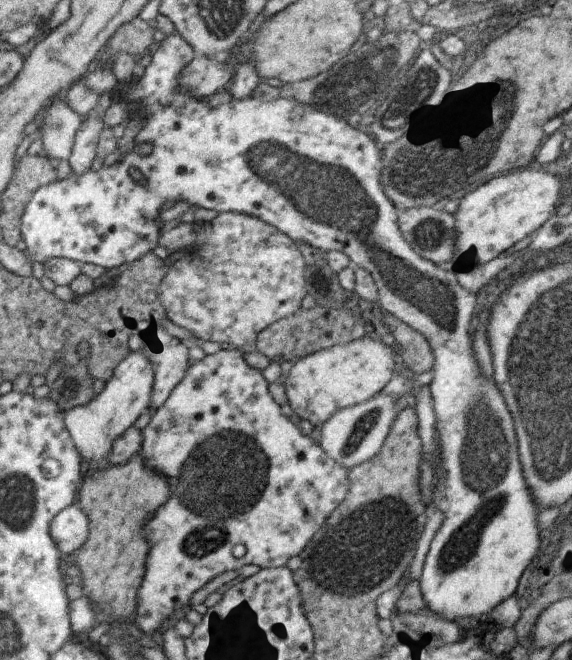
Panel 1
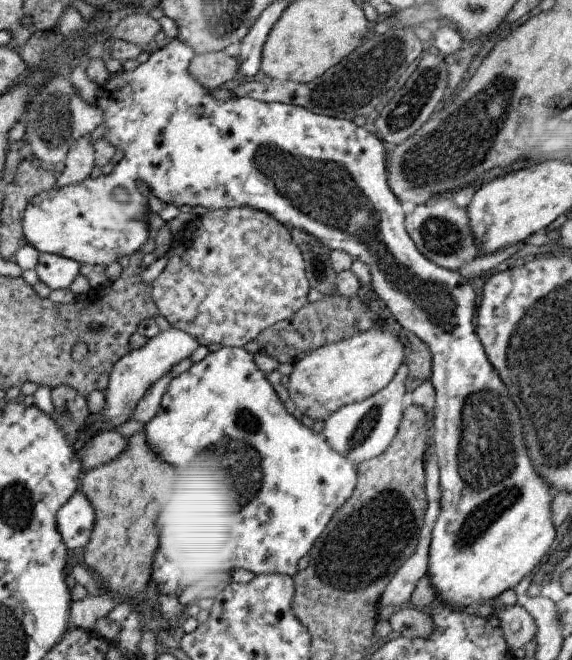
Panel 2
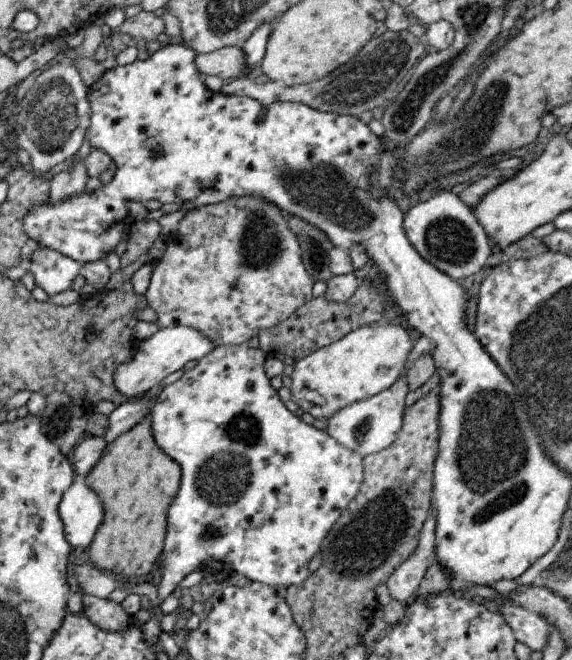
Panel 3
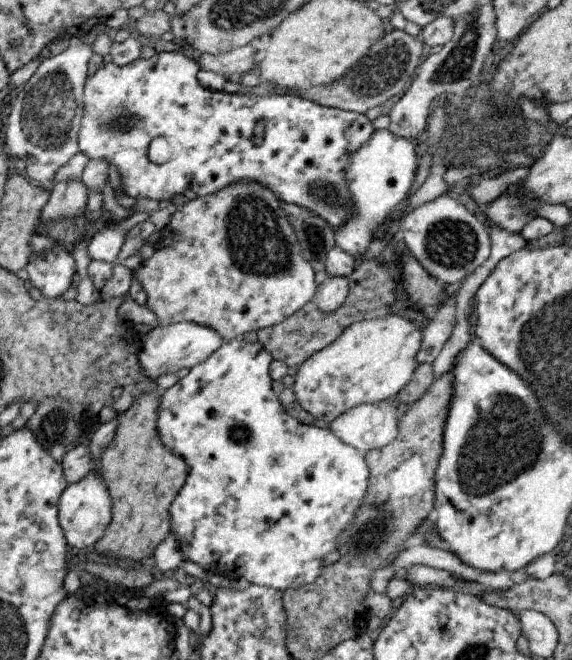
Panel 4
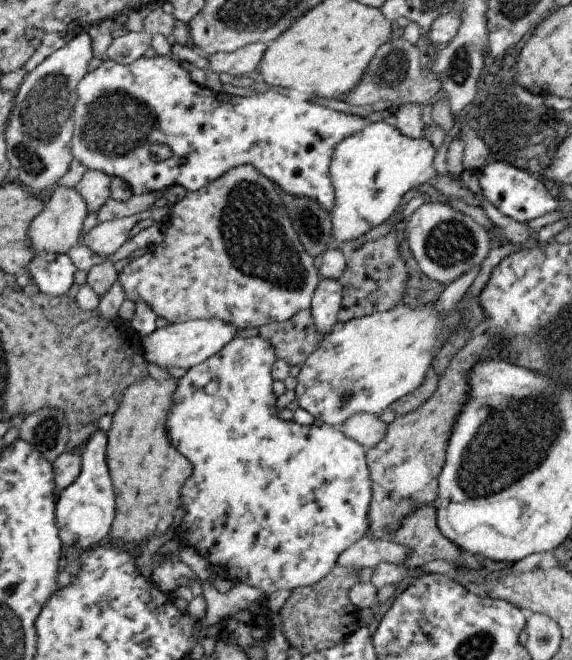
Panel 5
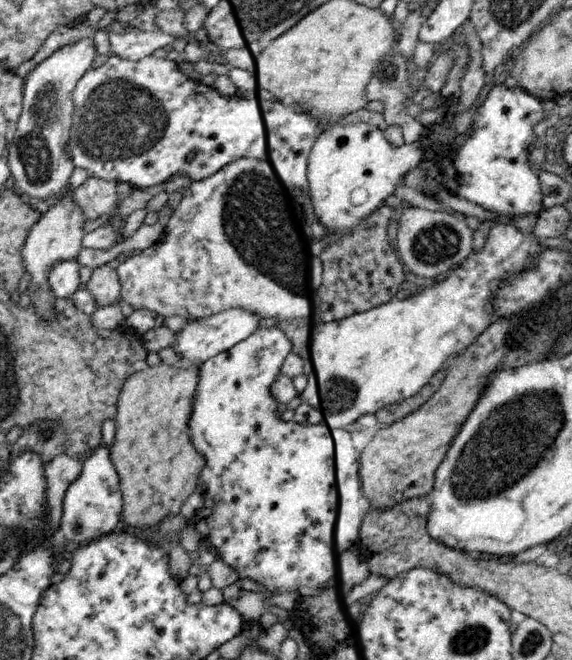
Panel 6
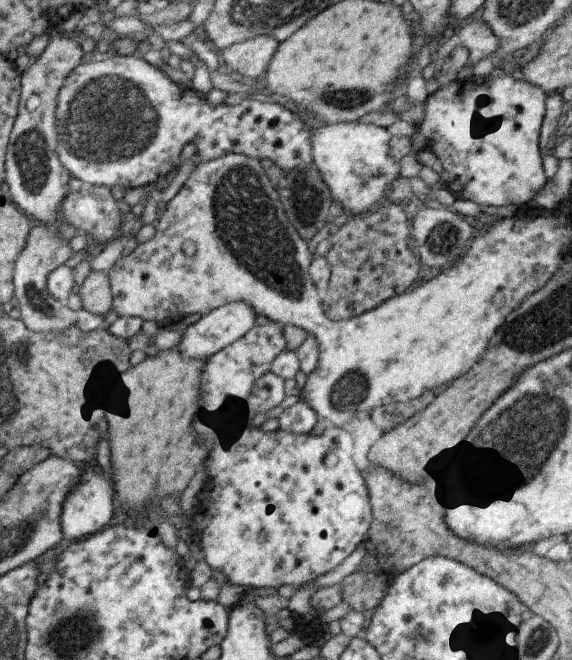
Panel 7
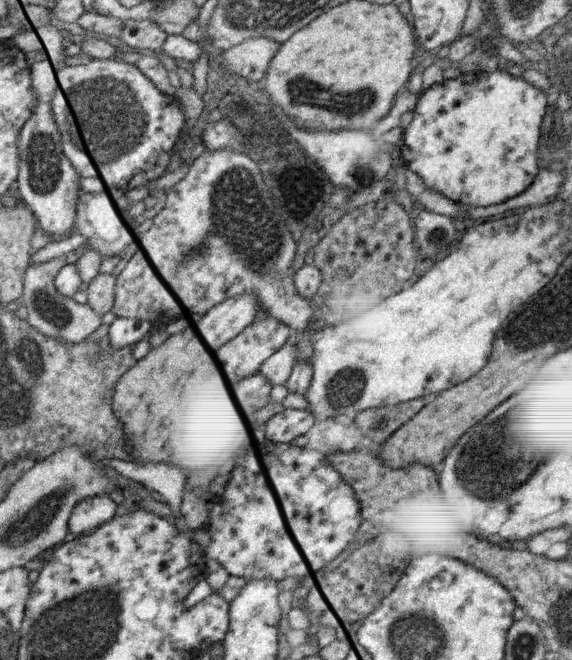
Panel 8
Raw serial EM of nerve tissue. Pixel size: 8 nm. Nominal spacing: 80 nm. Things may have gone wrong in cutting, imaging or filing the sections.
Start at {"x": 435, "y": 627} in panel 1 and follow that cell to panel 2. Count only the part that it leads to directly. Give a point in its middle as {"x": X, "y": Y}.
{"x": 410, "y": 622}

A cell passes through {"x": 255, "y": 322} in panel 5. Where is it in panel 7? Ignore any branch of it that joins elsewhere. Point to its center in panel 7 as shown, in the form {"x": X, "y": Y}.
{"x": 224, "y": 239}

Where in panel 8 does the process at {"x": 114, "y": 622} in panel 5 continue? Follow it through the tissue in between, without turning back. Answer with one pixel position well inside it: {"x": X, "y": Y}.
{"x": 104, "y": 625}

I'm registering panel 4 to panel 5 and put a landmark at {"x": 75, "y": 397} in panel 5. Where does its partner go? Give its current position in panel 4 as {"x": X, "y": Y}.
{"x": 75, "y": 397}

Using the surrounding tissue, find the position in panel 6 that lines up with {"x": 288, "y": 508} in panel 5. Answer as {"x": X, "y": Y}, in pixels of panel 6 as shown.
{"x": 298, "y": 506}

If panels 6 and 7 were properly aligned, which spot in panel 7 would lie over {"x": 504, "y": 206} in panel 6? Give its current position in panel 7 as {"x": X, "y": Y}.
{"x": 512, "y": 204}

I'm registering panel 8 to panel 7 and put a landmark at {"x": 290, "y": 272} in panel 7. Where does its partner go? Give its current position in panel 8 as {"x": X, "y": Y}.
{"x": 283, "y": 275}

